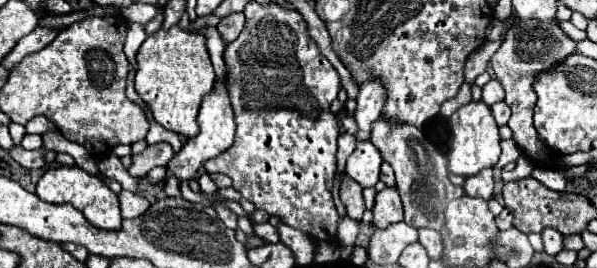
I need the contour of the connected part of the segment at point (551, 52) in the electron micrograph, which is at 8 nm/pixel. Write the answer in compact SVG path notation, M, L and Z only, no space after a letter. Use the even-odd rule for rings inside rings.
M520 21L508 31L506 41L502 43L502 47L494 53L494 57L490 61L494 75L500 79L500 83L504 85L504 91L506 91L504 103L512 109L512 117L508 121L508 127L512 129L512 139L520 147L522 155L532 161L534 167L564 169L564 167L560 167L562 153L546 147L540 141L538 131L532 125L532 111L536 105L536 93L534 93L532 85L540 73L554 69L554 65L562 63L572 53L576 53L576 41L572 41L560 29L560 25L556 21Z

